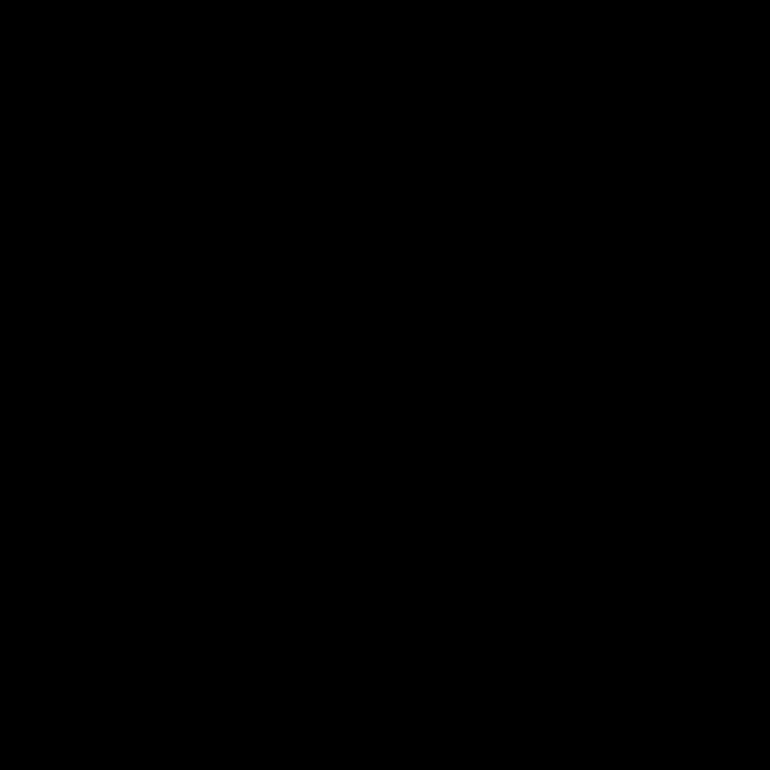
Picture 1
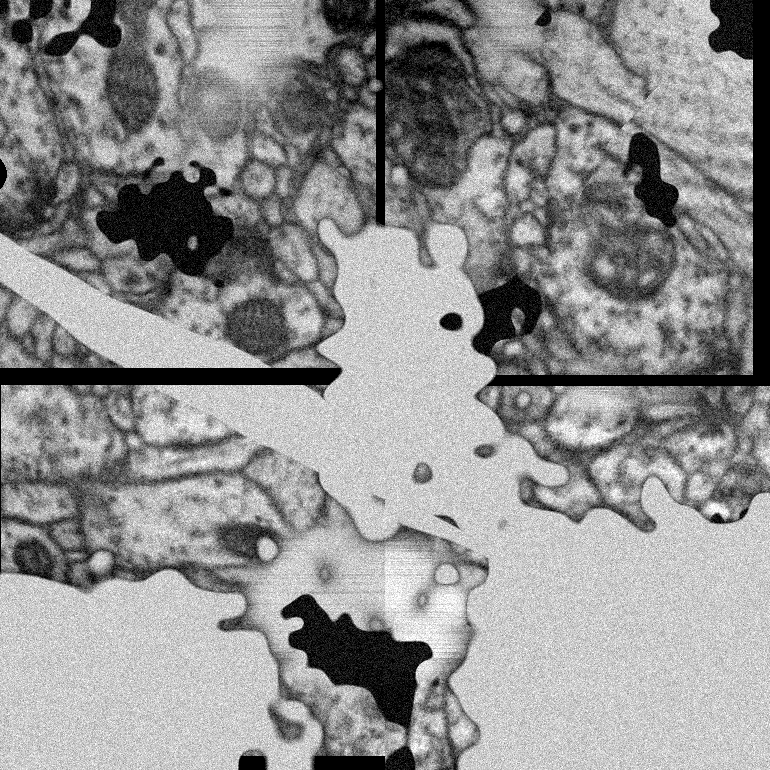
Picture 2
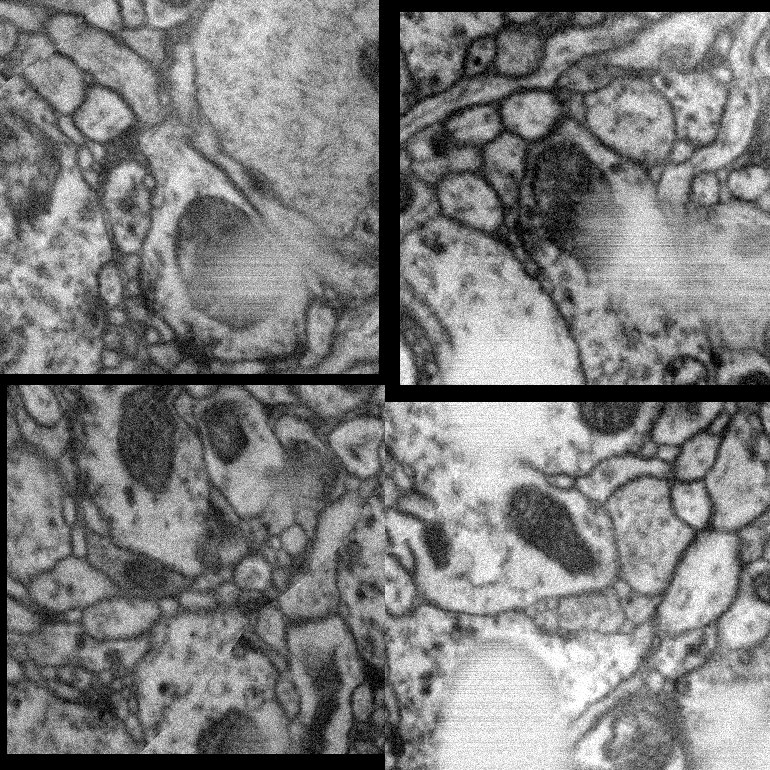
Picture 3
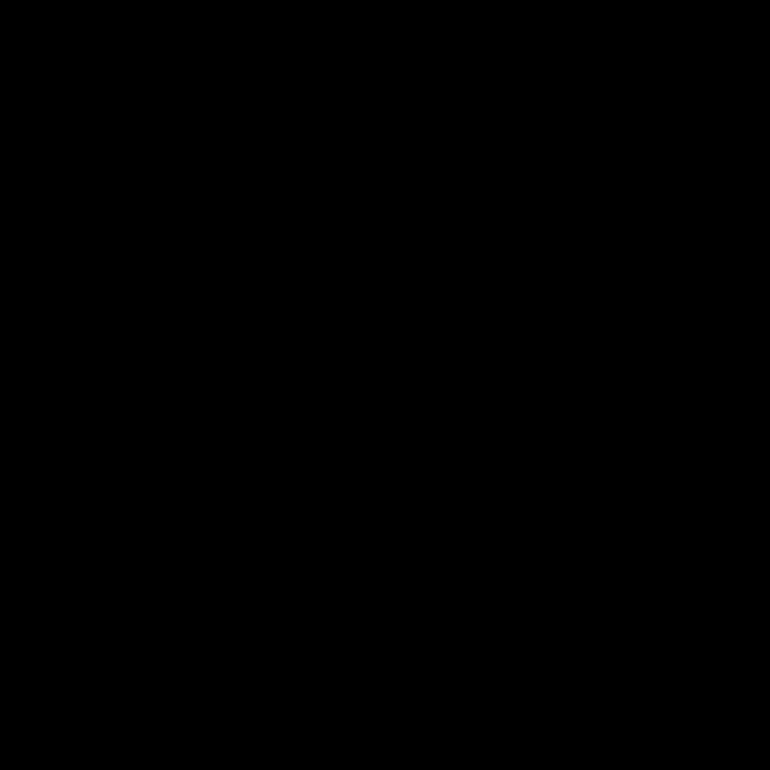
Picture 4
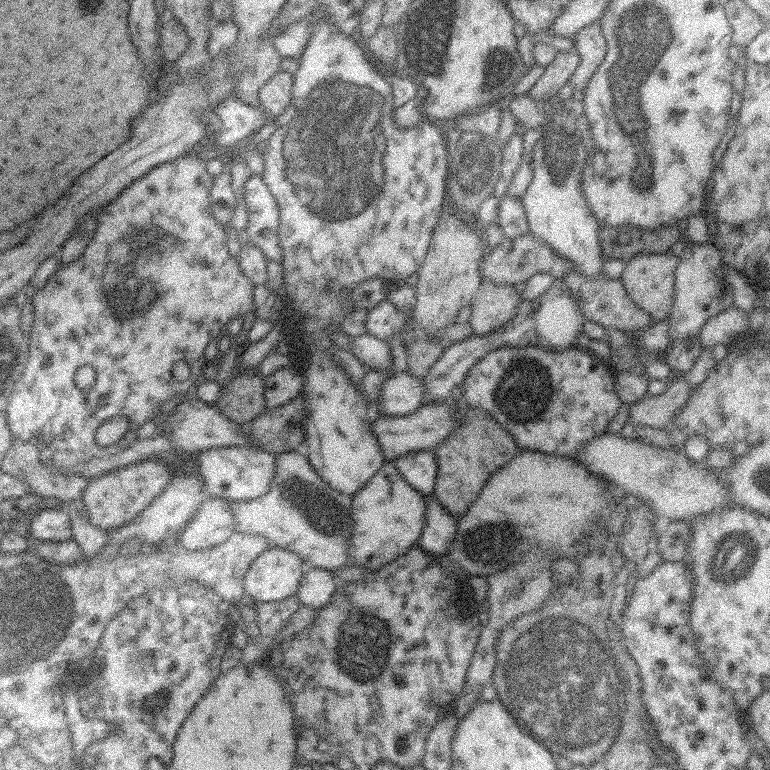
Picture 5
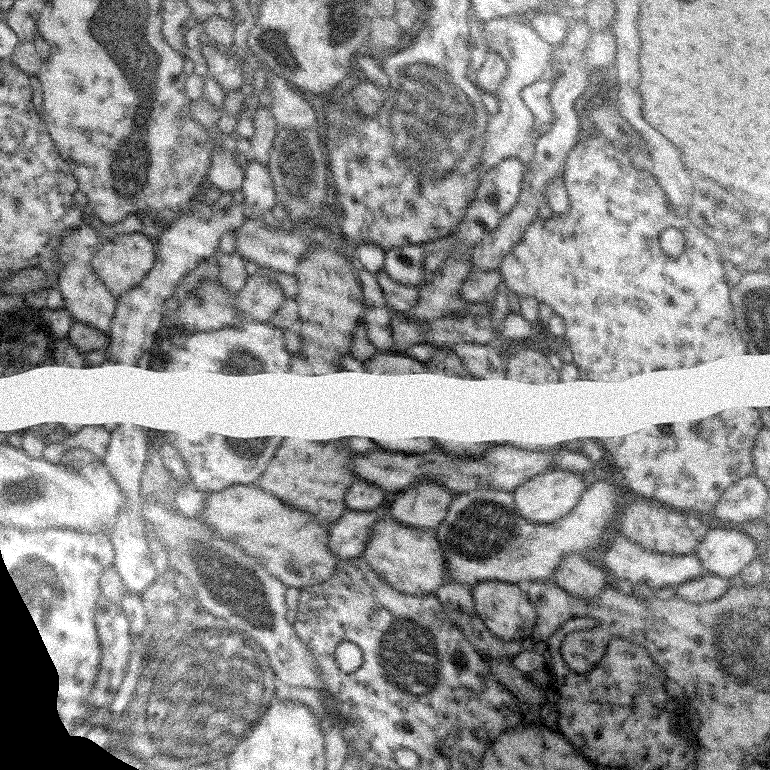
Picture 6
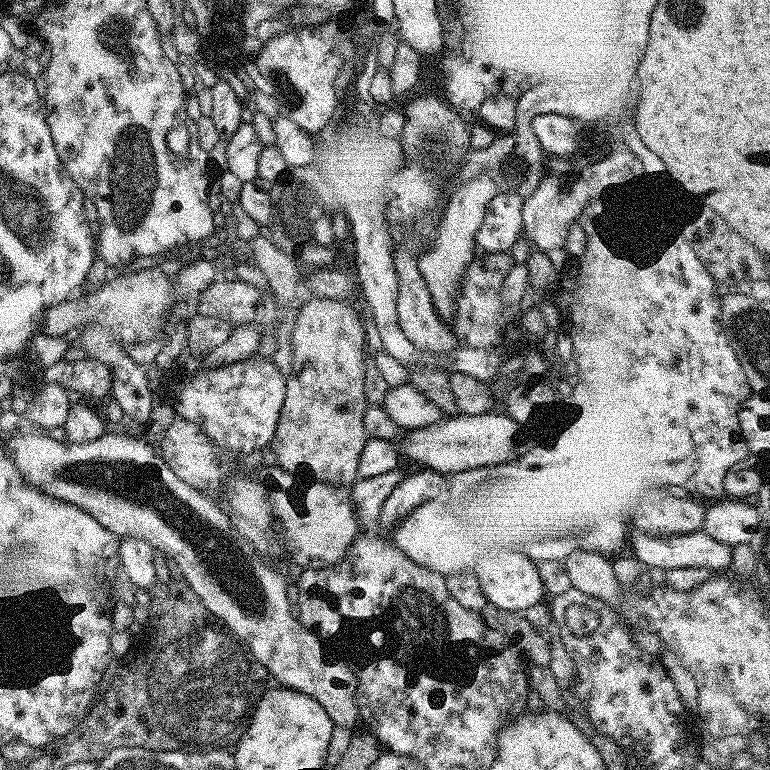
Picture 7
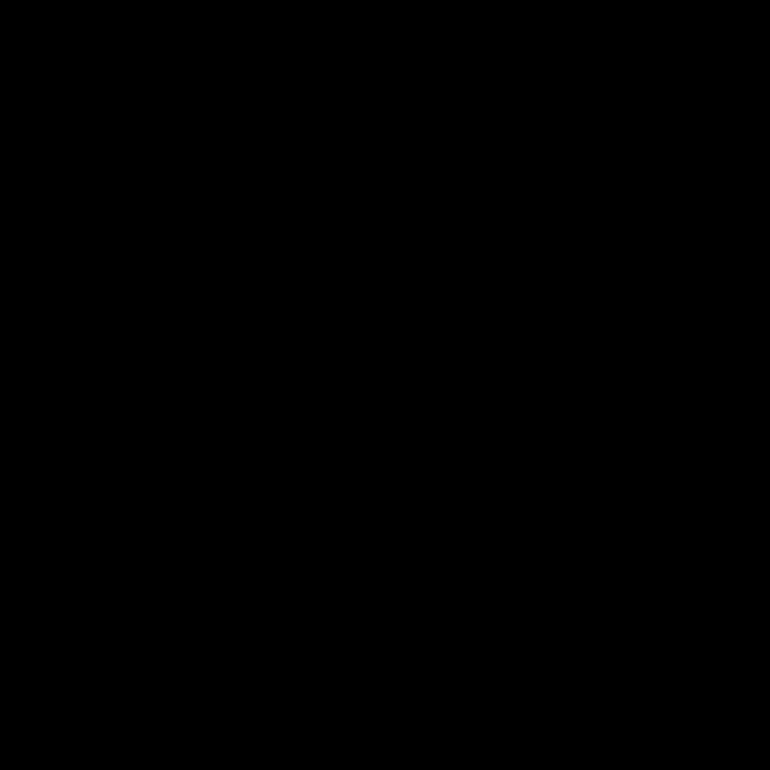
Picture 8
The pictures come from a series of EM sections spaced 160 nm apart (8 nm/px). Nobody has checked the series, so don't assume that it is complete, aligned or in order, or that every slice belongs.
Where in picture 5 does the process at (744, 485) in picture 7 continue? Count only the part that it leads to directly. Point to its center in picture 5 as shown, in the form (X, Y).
(23, 461)

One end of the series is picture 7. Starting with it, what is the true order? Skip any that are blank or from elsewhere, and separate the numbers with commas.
7, 6, 5, 2, 3

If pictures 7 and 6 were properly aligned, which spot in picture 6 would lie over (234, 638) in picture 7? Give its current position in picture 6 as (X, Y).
(234, 643)

